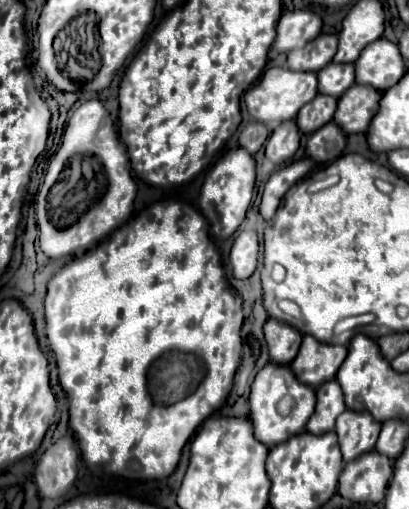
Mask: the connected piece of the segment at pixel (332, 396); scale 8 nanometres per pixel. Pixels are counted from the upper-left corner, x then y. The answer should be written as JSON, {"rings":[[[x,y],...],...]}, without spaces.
{"rings":[[[337,380],[323,382],[323,386],[317,386],[317,406],[315,414],[309,418],[305,430],[311,434],[323,434],[331,432],[335,428],[335,418],[345,410],[343,392]]]}

